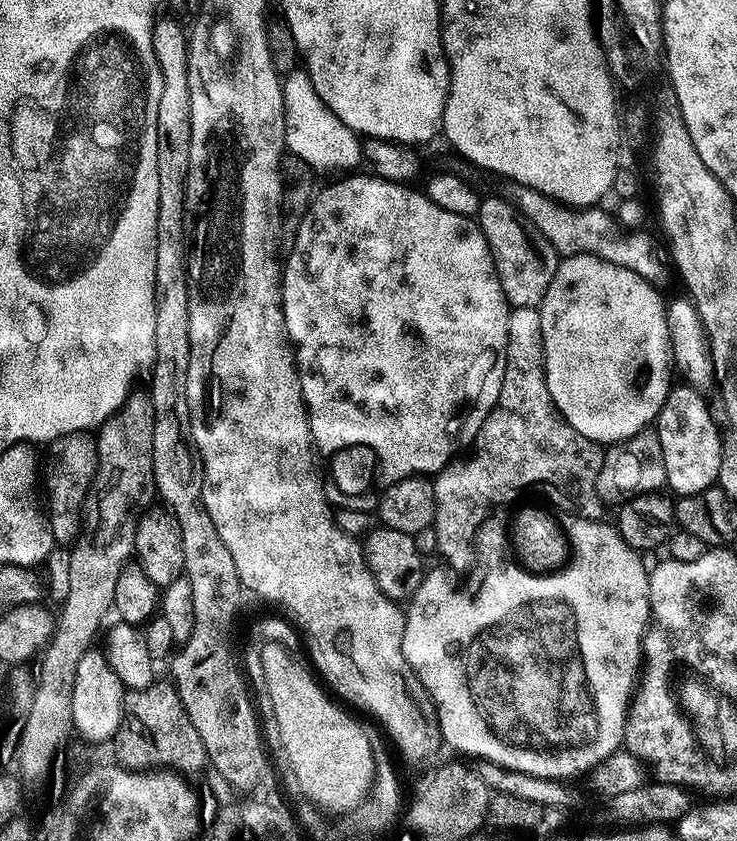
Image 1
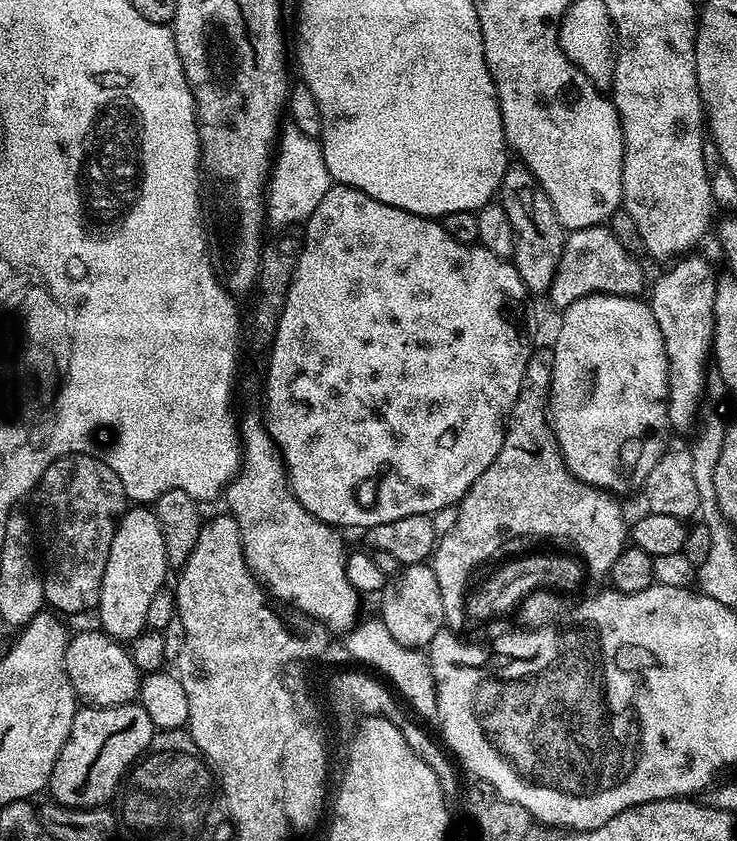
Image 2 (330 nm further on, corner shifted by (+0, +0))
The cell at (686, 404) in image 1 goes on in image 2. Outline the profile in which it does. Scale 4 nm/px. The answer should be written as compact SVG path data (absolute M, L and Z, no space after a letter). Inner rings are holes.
M685 254L673 259L667 265L669 268L657 278L650 297L668 359L668 422L673 429L693 427L712 356L717 273L712 272L712 264L706 257L694 255Z

